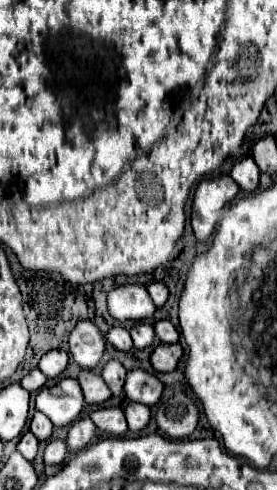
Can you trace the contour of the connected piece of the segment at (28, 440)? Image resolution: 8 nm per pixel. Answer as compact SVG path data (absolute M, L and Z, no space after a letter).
M28 431L28 433L24 433L24 437L20 439L20 443L18 443L18 451L28 459L28 461L34 461L34 457L36 457L36 453L38 453L38 439Z

